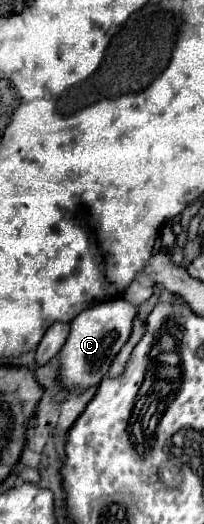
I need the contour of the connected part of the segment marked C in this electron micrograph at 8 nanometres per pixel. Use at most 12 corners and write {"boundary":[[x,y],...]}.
{"boundary":[[123,298],[83,310],[61,350],[61,382],[99,384],[129,340]]}

